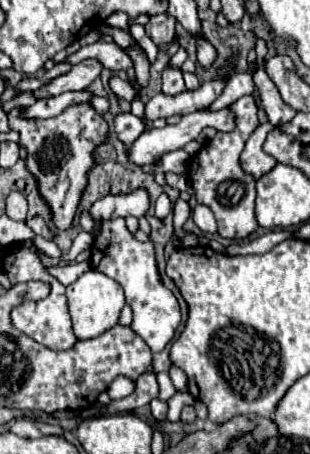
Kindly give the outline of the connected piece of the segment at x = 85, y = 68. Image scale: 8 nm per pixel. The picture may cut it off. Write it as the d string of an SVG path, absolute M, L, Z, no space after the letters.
M85 59L85 61L77 63L67 75L55 77L53 81L49 81L41 89L37 89L35 95L39 99L43 99L43 97L53 97L53 95L65 93L65 91L81 91L81 89L89 87L101 75L101 71L103 71L101 61Z

